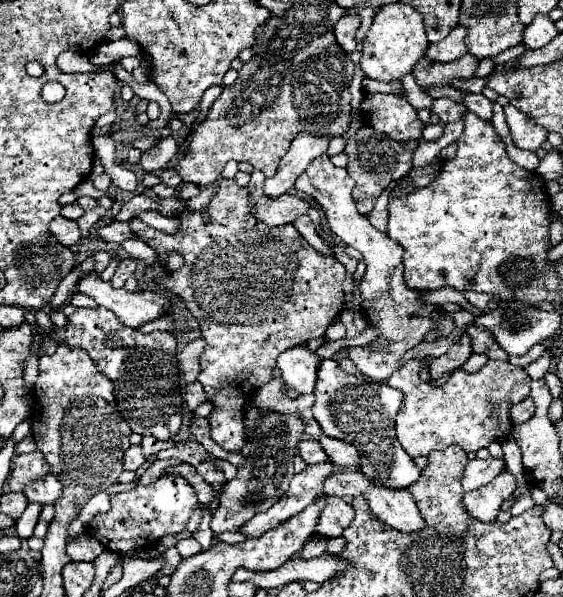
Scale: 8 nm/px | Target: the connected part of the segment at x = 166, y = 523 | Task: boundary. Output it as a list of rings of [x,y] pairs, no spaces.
[[[175,473],[161,475],[153,485],[137,485],[125,493],[111,495],[111,509],[95,515],[89,523],[89,533],[101,541],[101,545],[115,553],[129,553],[155,545],[161,537],[185,531],[185,525],[199,505],[193,497],[193,487]]]

